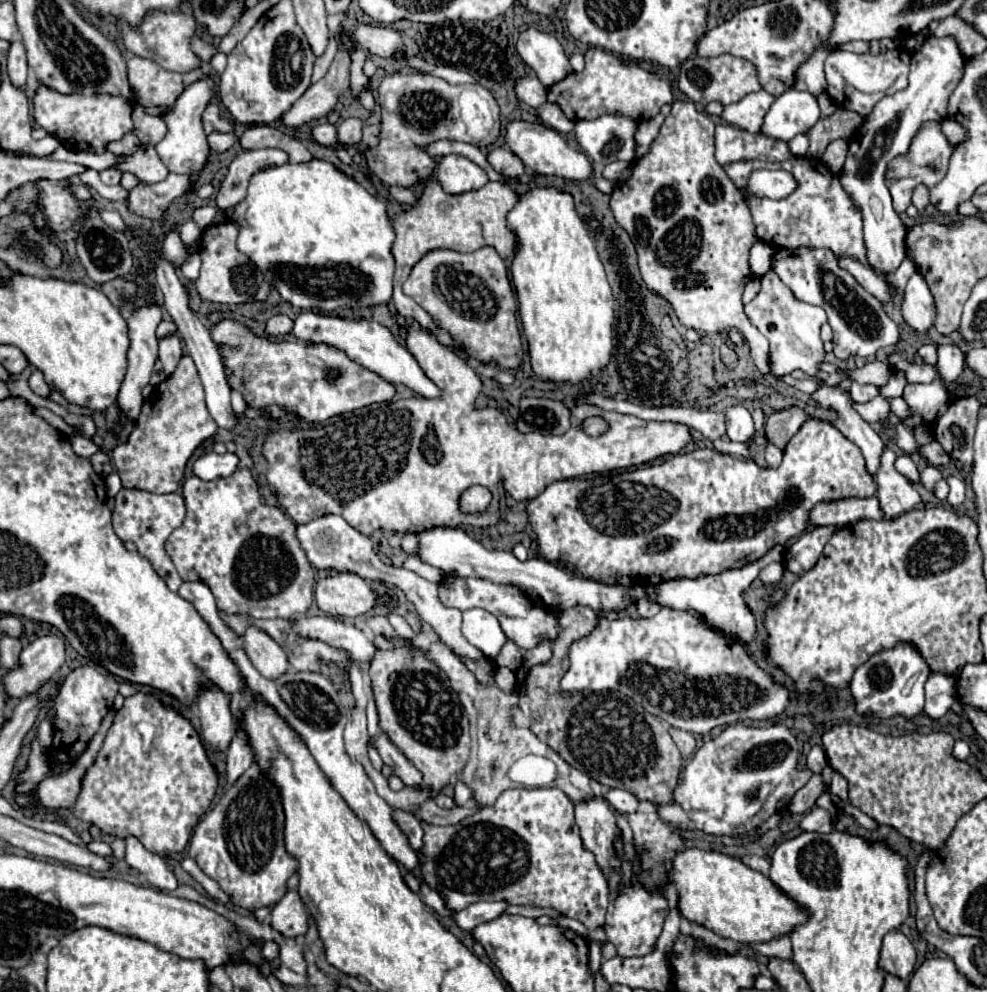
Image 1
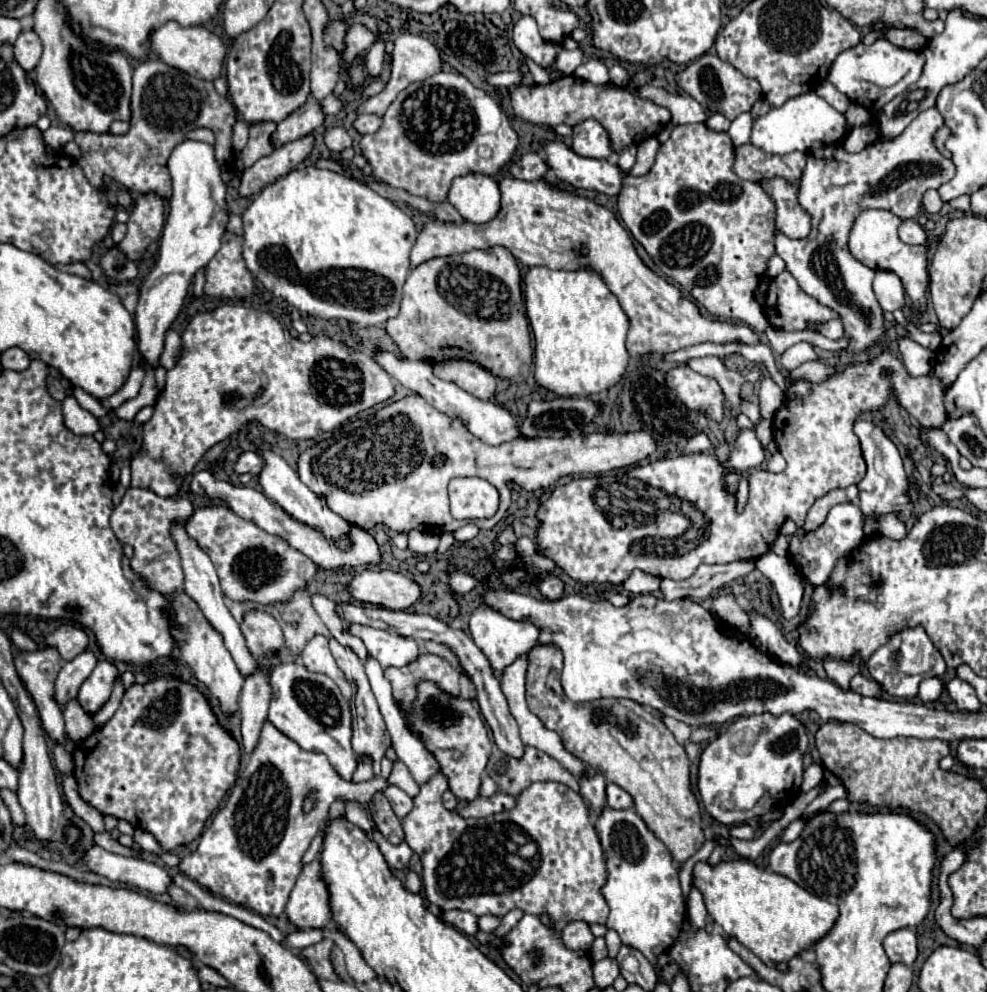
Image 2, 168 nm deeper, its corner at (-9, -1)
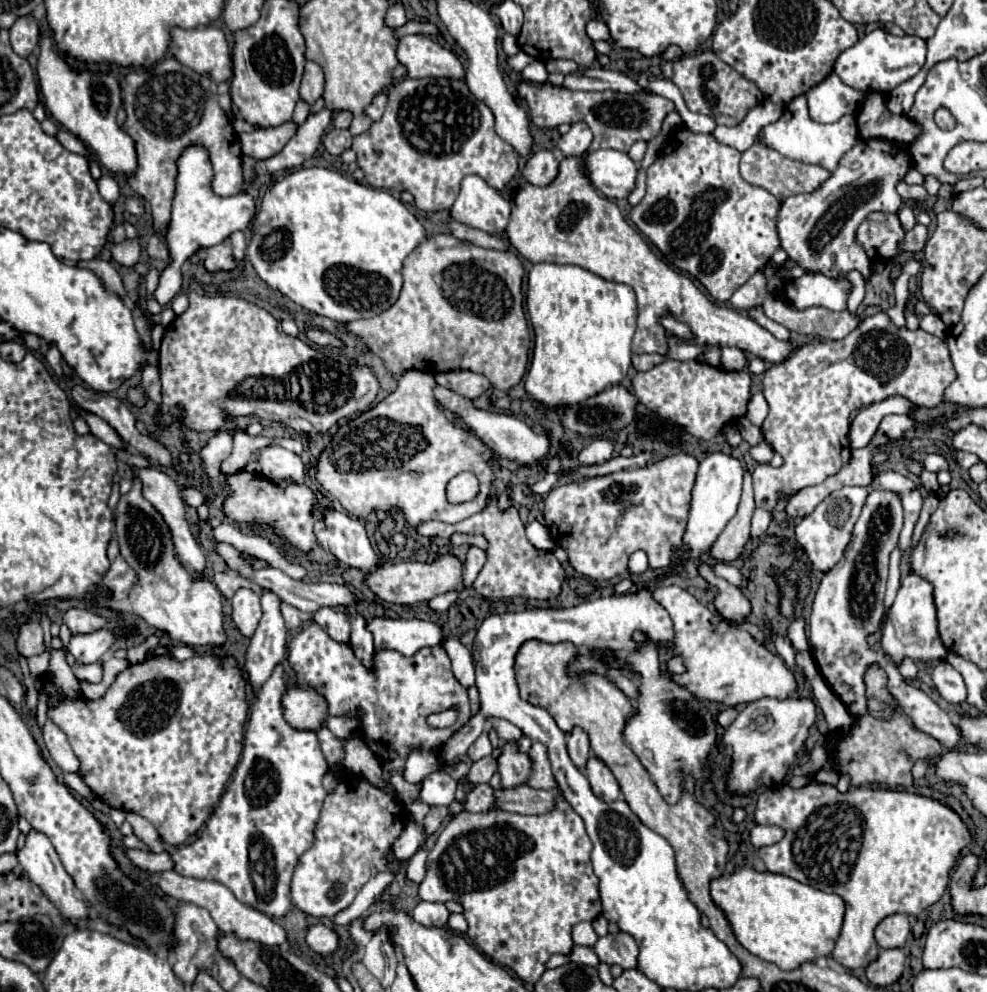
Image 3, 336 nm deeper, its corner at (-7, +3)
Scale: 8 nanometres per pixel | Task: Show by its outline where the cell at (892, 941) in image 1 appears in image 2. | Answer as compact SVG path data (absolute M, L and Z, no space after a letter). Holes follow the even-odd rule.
M902 928L902 930L888 934L884 940L884 948L886 948L886 954L892 964L902 962L906 966L912 966L918 956L916 934L910 928Z

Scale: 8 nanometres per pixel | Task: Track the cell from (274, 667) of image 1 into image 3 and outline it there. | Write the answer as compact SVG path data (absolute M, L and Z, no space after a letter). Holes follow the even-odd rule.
M240 588L234 596L232 596L232 618L238 626L238 630L244 636L252 636L260 618L262 618L262 610L260 610L260 596L248 588Z

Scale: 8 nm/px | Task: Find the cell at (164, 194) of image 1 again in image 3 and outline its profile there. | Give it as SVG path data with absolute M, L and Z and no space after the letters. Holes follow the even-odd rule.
M126 240L122 244L114 244L112 258L122 266L134 266L140 258L140 242L138 240Z

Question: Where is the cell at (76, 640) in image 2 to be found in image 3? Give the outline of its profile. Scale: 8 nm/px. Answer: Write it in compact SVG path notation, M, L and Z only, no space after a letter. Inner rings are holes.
M70 608L64 614L64 622L68 624L72 634L90 634L108 624L108 620L104 616L98 616L96 612L84 610L84 608Z

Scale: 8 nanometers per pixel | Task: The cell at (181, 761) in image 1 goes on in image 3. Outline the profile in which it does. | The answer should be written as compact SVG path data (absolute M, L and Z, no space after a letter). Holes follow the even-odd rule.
M170 654L152 656L120 672L100 700L60 696L50 674L42 674L40 682L48 702L48 720L68 736L74 754L82 762L82 780L102 802L110 808L144 816L154 824L160 840L170 846L184 844L202 828L216 808L242 754L248 700L246 680L234 658L206 656L182 662Z

